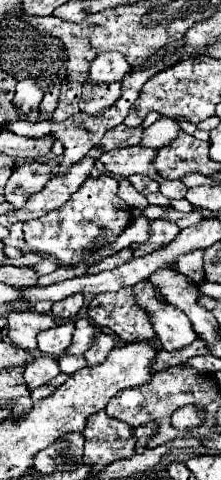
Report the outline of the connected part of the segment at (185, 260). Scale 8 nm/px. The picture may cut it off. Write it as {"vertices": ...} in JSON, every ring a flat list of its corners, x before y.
{"vertices":[[193,251,187,255,181,255,177,259,177,271,193,279,195,283,203,281,203,251]]}

